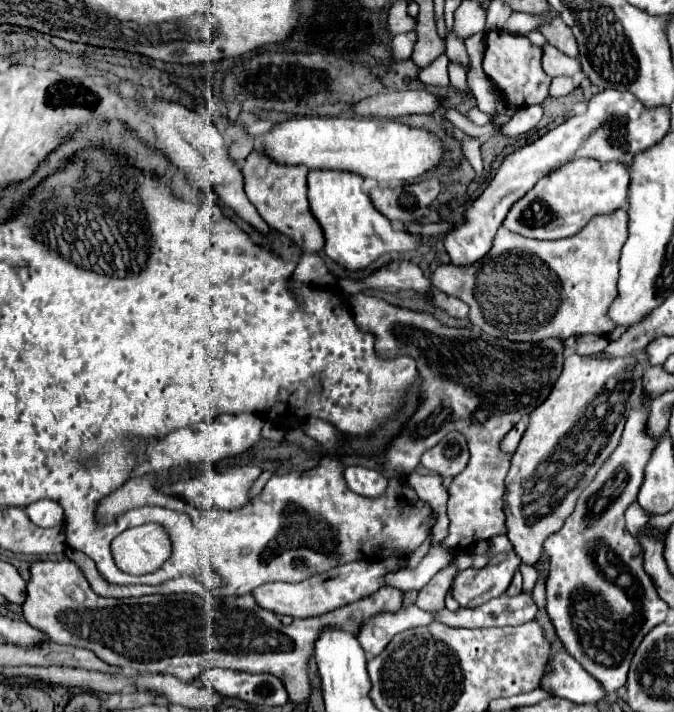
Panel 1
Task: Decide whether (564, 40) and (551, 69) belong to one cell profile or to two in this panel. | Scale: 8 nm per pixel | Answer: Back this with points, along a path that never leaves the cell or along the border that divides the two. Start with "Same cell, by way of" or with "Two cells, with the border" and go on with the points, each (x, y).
Two cells, with the border (548, 44), (551, 44), (552, 46), (559, 48), (562, 52), (565, 52), (568, 56), (571, 56), (572, 58), (578, 57)

